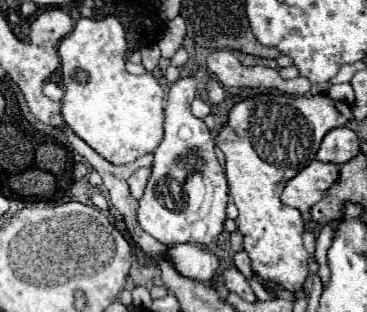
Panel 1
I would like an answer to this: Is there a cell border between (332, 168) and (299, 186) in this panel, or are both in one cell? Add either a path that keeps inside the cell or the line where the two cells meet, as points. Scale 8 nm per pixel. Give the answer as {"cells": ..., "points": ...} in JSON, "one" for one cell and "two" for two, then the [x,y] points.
{"cells":"one","points":[[323,171]]}

